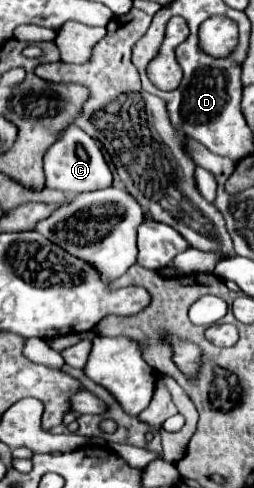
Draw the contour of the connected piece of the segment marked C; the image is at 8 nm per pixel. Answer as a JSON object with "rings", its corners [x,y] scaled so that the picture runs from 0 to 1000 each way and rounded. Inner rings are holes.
{"rings":[[[268,256],[252,264],[252,277],[181,309],[173,355],[181,355],[181,383],[236,387],[276,400],[409,387],[409,383],[441,379],[441,355],[425,346],[425,334],[409,330],[409,318],[394,309],[386,293],[370,285],[354,285],[354,277],[339,277],[299,256]]]}

